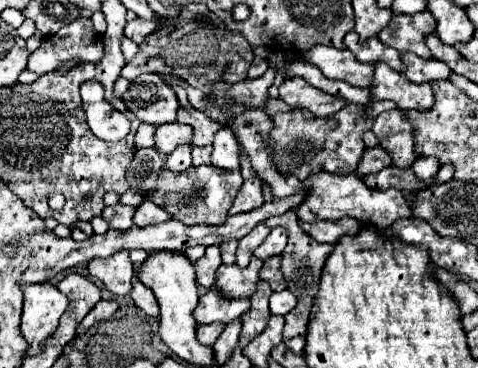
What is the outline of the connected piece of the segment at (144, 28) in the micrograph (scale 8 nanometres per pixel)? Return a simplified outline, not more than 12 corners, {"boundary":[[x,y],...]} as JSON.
{"boundary":[[133,19],[125,25],[125,37],[139,45],[161,19]]}

